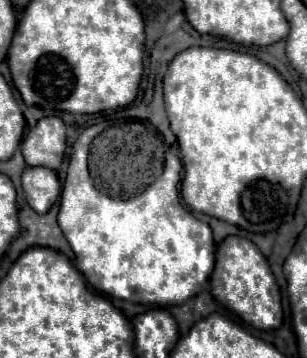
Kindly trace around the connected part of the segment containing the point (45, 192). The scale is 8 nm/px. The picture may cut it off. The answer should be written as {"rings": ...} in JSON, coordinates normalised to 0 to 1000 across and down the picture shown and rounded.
{"rings":[[[88,464],[75,480],[75,531],[88,570],[121,598],[147,598],[199,547],[199,508],[166,469]]]}

